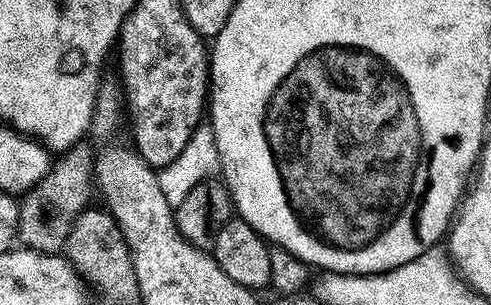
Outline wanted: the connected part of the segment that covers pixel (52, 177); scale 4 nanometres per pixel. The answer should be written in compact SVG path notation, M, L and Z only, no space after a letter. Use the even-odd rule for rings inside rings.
M81 141L61 151L52 160L52 167L19 200L18 229L16 234L23 246L31 251L41 251L47 255L63 252L68 245L70 229L74 221L89 206L91 195L94 195L94 176L96 173L96 155Z

